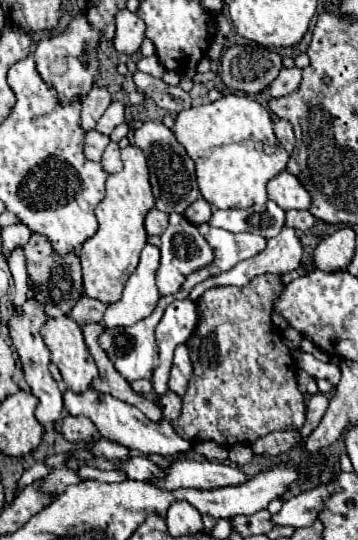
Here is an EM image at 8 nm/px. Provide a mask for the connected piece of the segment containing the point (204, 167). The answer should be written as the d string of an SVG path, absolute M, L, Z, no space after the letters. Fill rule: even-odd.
M224 95L222 99L178 113L174 135L196 163L202 197L216 209L248 209L268 201L266 183L286 169L290 155L274 135L266 107L250 97Z

